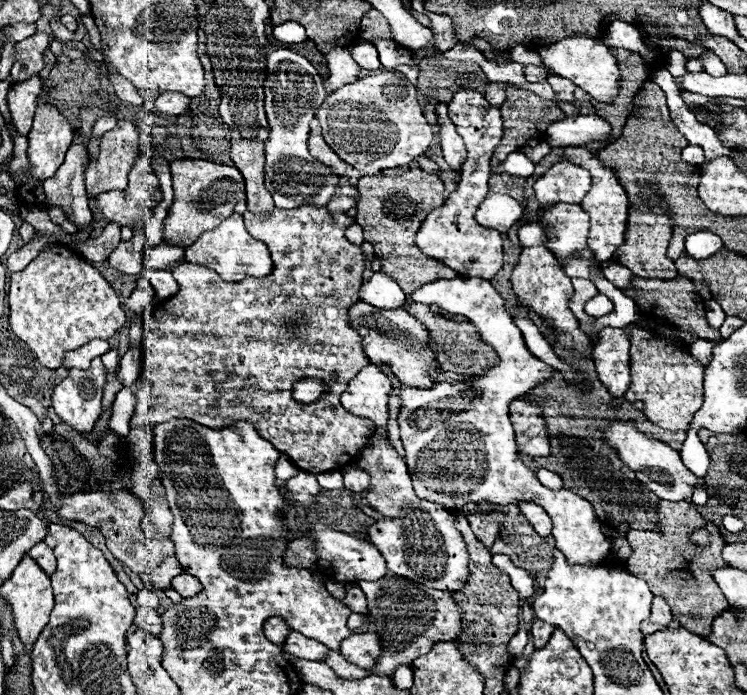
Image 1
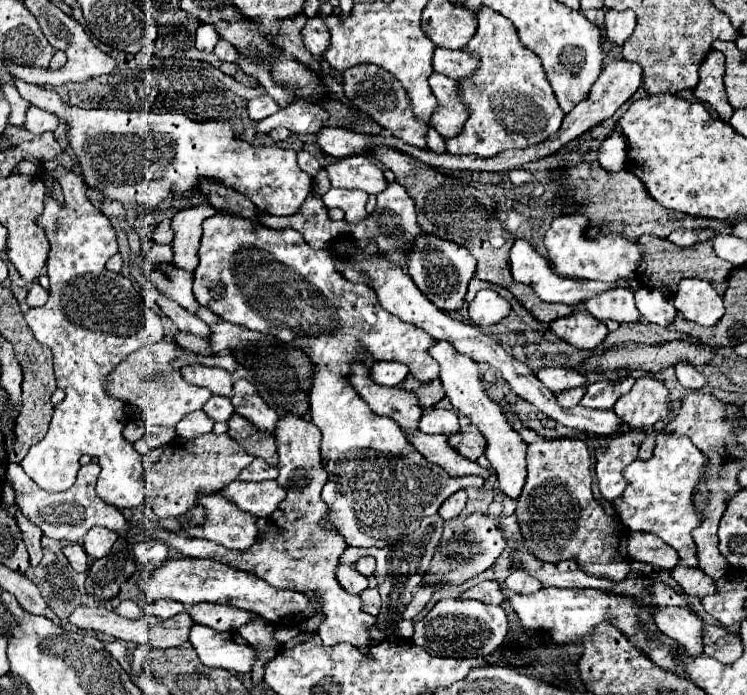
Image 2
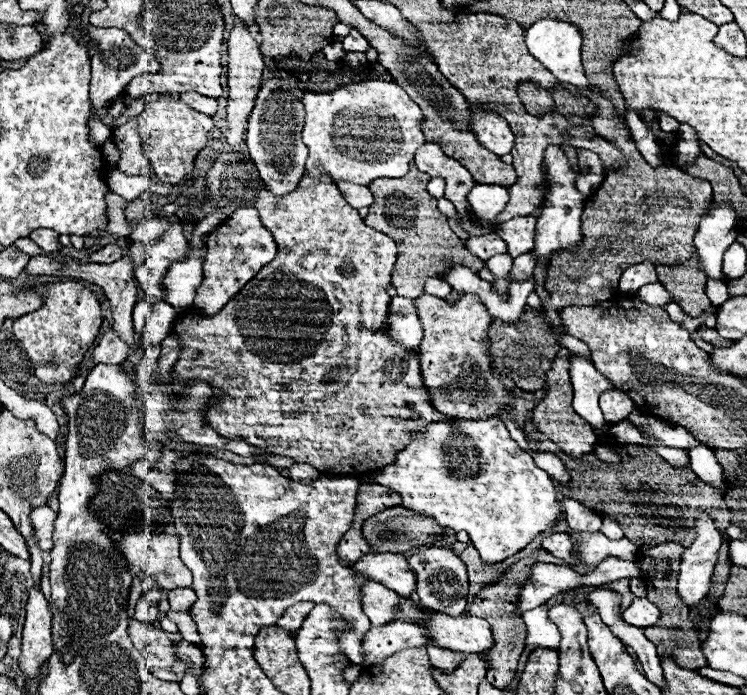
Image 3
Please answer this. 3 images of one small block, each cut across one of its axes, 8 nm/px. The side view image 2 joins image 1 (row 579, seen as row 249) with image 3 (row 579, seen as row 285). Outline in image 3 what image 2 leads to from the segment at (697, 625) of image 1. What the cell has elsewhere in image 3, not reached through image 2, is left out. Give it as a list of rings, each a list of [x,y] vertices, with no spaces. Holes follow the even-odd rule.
[[[662,542],[650,550],[642,550],[638,556],[640,562],[640,570],[646,574],[650,568],[656,568],[654,574],[646,574],[646,578],[642,578],[644,586],[646,586],[646,598],[652,600],[652,604],[656,604],[662,612],[658,624],[646,628],[646,636],[648,640],[652,640],[658,648],[658,654],[662,656],[664,652],[672,652],[676,656],[676,662],[684,664],[684,668],[704,668],[706,656],[702,652],[702,640],[700,630],[696,628],[696,624],[700,620],[706,620],[702,616],[690,616],[690,608],[682,602],[682,598],[678,598],[678,574],[680,574],[680,562],[682,562],[682,554],[684,554],[684,546],[678,542]]]

